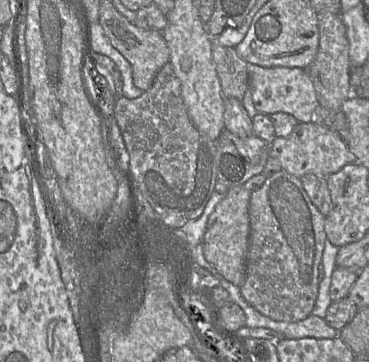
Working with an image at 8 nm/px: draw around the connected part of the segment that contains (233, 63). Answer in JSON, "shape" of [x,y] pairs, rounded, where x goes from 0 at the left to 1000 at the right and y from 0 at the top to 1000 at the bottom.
{"shape":[[[583,108],[575,141],[604,265],[656,279],[675,243],[672,171],[634,130],[604,127]]]}

